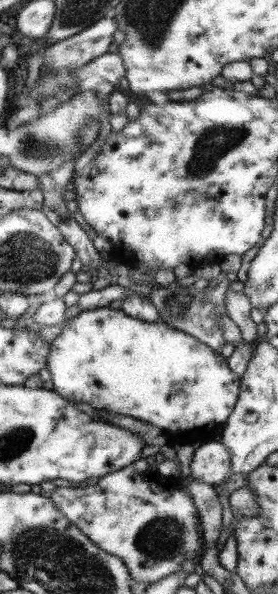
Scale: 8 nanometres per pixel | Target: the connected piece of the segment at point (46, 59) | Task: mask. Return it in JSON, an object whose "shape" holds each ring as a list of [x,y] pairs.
{"shape":[[[100,19],[84,29],[44,48],[42,61],[47,72],[83,66],[107,51],[116,31],[114,19]]]}

